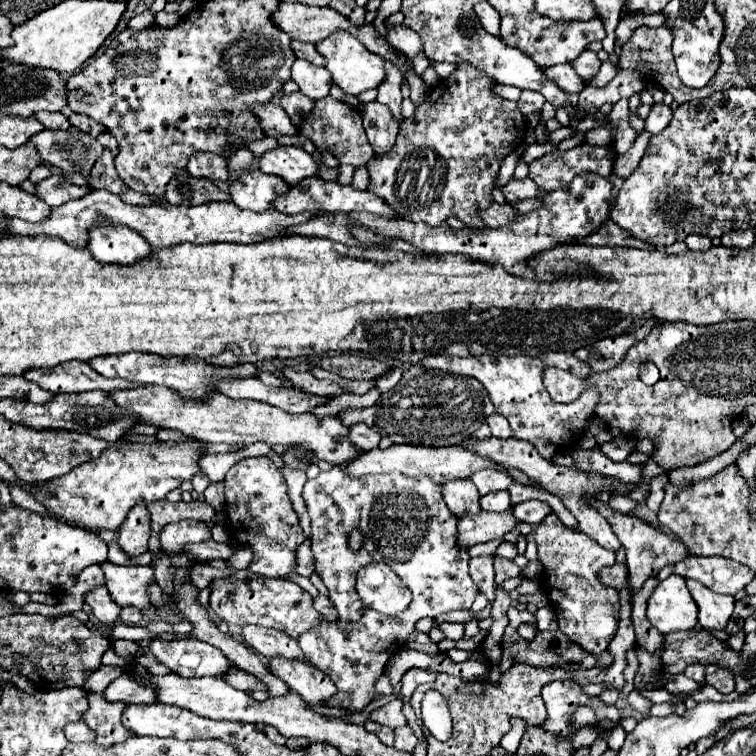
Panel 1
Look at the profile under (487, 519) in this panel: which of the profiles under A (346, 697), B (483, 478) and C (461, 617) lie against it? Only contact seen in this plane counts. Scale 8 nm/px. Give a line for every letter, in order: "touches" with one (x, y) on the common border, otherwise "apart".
A: touches (456, 536)
B: apart
C: apart

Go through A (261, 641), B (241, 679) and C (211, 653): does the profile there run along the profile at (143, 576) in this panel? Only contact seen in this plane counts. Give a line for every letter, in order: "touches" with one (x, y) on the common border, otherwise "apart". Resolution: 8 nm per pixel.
A: apart
B: apart
C: apart

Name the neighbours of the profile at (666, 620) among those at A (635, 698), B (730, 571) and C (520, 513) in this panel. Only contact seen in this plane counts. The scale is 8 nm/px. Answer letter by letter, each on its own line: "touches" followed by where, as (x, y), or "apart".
A: apart
B: touches (679, 575)
C: apart

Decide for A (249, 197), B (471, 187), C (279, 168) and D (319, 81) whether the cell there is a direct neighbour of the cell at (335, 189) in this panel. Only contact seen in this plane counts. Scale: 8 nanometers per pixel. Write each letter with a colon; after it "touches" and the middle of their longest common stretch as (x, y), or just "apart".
A: touches (280, 196)
B: touches (384, 201)
C: touches (305, 178)
D: apart

